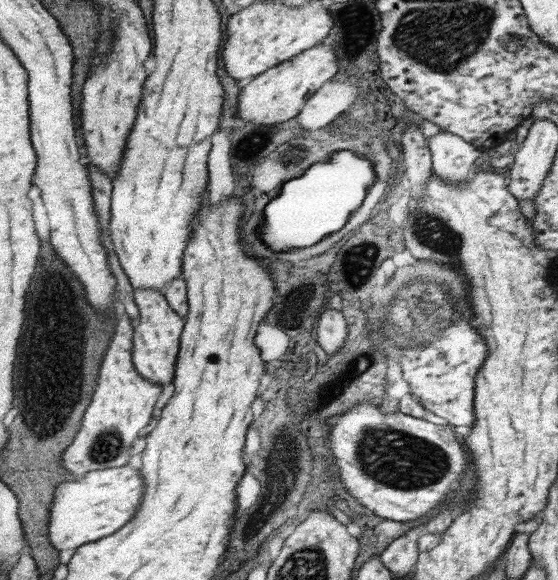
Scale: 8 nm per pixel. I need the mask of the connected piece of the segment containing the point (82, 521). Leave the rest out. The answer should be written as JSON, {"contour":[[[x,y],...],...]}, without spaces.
{"contour":[[[125,465],[94,470],[79,481],[65,481],[57,486],[55,502],[51,506],[52,520],[49,536],[59,550],[80,549],[88,542],[116,534],[131,523],[145,498],[145,479],[141,470]]]}

